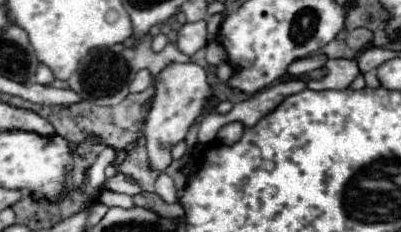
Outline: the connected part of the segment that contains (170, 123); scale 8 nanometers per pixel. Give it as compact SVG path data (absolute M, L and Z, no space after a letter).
M170 64L156 76L156 92L144 124L150 170L164 172L164 146L174 148L174 144L182 142L212 98L214 94L206 82L206 72L198 64Z

